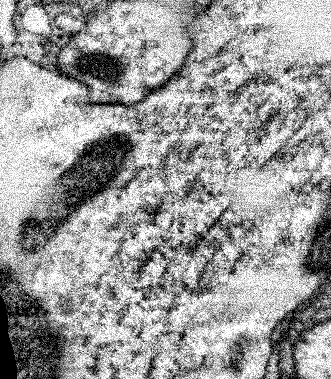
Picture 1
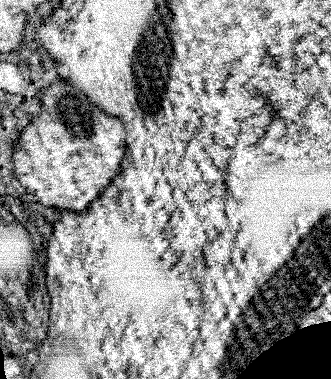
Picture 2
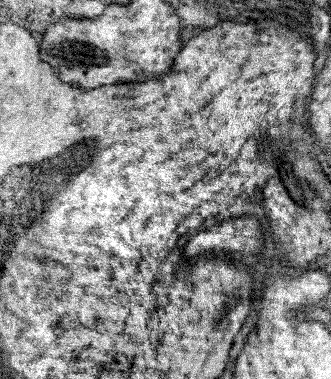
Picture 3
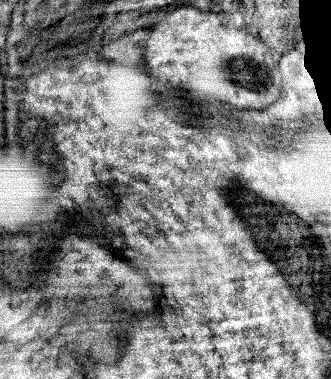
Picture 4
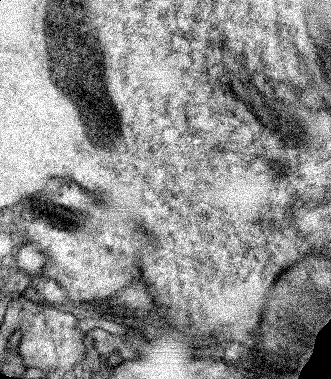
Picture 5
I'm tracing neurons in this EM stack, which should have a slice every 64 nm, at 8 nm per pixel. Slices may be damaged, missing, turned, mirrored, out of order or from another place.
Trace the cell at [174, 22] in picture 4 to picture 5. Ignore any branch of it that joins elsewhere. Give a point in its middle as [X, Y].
[93, 246]

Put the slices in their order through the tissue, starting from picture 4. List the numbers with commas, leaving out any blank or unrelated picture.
4, 3, 5, 1, 2

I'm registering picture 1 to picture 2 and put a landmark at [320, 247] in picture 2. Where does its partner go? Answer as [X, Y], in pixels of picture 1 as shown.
[330, 243]

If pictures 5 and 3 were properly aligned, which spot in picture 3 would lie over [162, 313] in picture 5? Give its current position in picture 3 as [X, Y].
[234, 14]

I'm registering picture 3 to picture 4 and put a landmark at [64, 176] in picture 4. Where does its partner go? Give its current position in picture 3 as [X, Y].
[250, 158]

